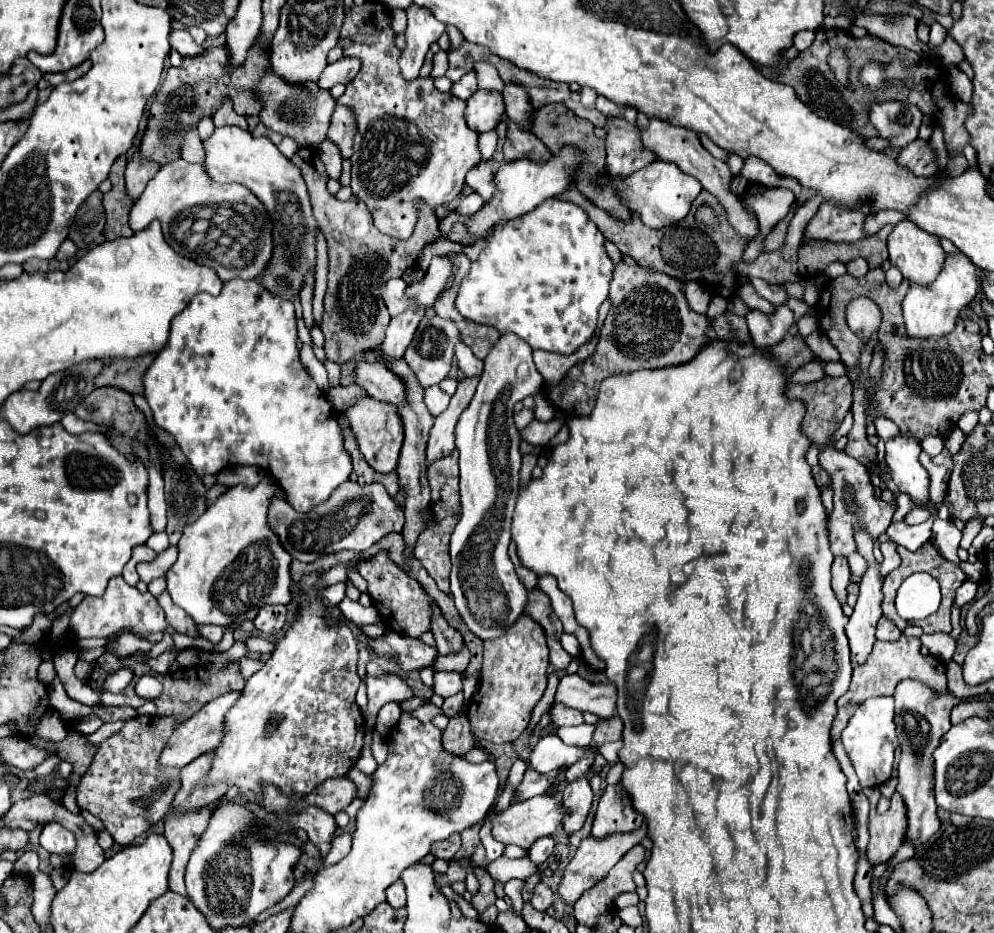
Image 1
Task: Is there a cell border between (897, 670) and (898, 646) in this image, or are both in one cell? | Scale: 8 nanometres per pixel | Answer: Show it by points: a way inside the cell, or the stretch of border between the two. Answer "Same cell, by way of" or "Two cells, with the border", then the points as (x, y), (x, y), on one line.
Same cell, by way of (897, 658)

